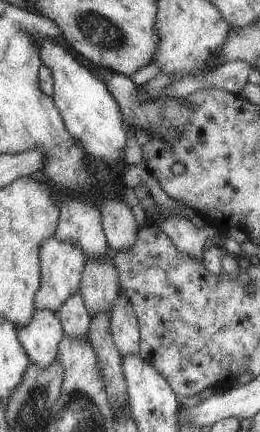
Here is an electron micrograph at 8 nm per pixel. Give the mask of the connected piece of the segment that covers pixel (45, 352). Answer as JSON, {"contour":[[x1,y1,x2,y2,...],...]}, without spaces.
{"contour":[[36,309,30,325,20,327,17,332,31,363,38,363,38,367,50,367,54,363,60,343,66,338,58,312,50,309]]}

